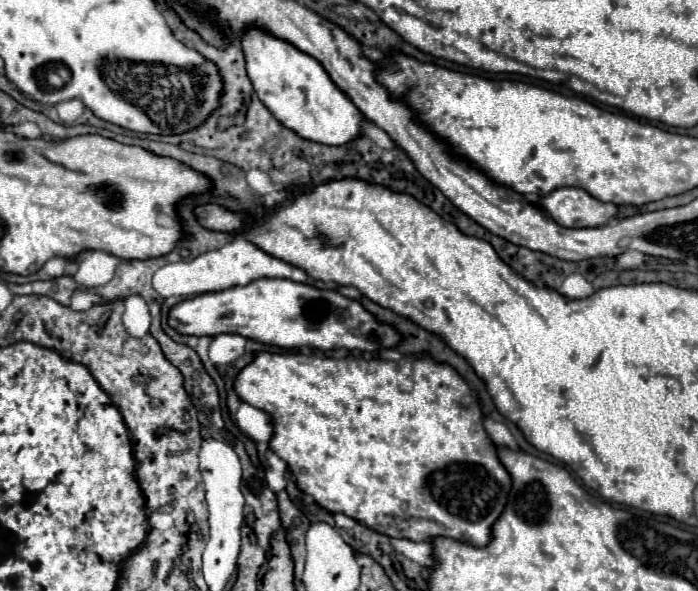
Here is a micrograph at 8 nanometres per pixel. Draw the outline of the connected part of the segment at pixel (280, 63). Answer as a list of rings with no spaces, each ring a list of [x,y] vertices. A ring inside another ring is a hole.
[[[249,29],[243,37],[247,73],[261,103],[287,129],[303,139],[323,145],[345,145],[359,139],[365,129],[365,117],[355,103],[329,79],[317,59],[295,49],[287,41],[275,39],[259,29]]]

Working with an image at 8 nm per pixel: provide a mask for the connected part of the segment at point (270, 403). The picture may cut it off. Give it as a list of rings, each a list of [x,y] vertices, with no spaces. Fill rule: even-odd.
[[[261,351],[255,355],[253,363],[247,365],[237,375],[235,391],[245,403],[267,411],[273,417],[275,435],[269,441],[269,449],[273,449],[273,453],[277,453],[283,461],[287,461],[291,473],[297,479],[299,489],[307,495],[313,495],[315,501],[323,509],[327,509],[329,513],[333,513],[333,515],[345,513],[347,517],[361,521],[367,527],[371,527],[373,531],[383,533],[393,539],[433,541],[435,537],[449,537],[449,539],[463,541],[463,543],[469,543],[475,547],[485,547],[491,543],[493,525],[503,515],[505,505],[507,505],[507,497],[511,493],[511,475],[507,473],[507,469],[499,461],[497,447],[493,445],[493,441],[485,433],[485,427],[483,427],[485,415],[481,411],[481,405],[473,399],[469,385],[463,381],[463,377],[459,377],[459,373],[453,367],[439,365],[439,363],[431,361],[427,355],[405,357],[399,363],[393,363],[393,361],[381,361],[381,359],[371,359],[371,361],[353,359],[353,357],[319,359],[315,355],[301,355],[301,353],[285,353],[285,355],[275,353],[273,355],[273,353]]]

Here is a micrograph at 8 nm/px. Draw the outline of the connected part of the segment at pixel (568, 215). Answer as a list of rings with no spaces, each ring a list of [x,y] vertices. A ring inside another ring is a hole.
[[[559,187],[541,197],[539,205],[557,225],[575,229],[601,227],[617,213],[613,203],[603,203],[579,187]]]

